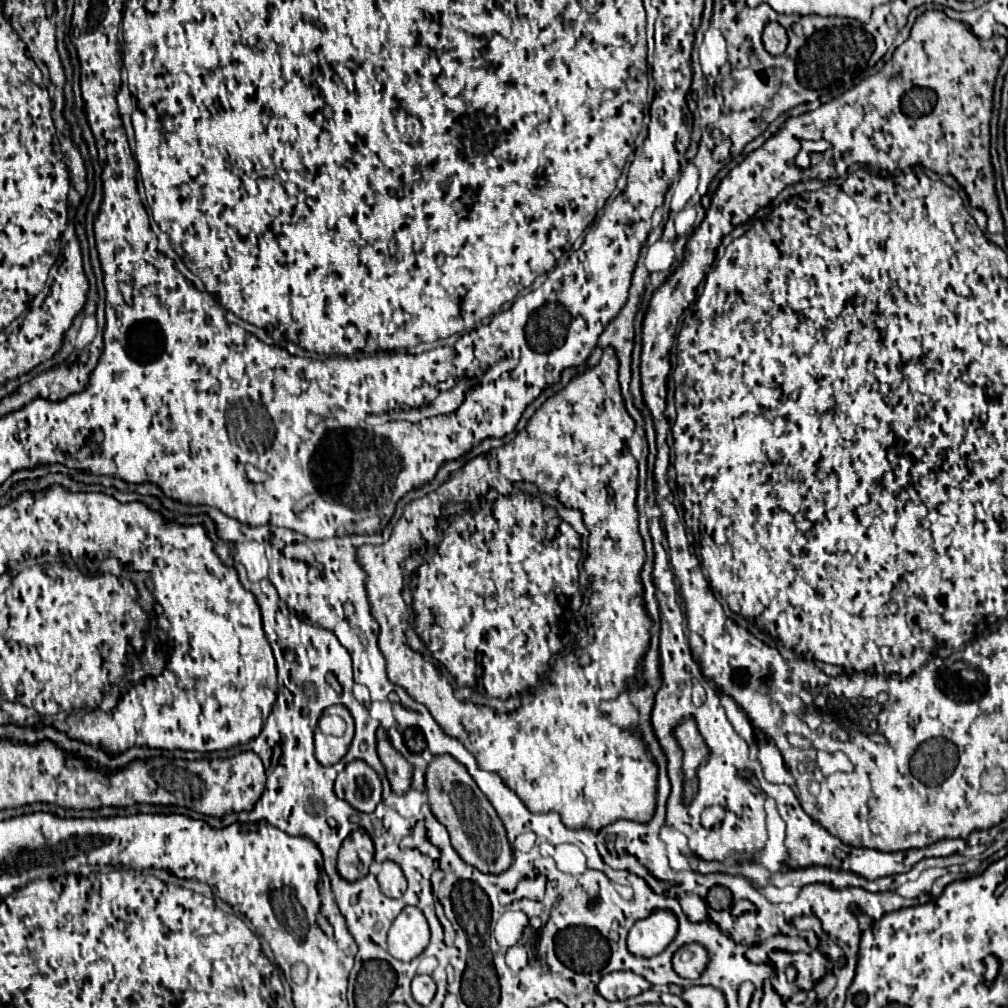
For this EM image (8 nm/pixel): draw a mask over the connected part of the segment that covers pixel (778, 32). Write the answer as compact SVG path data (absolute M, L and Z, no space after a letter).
M769 22L763 30L763 46L769 54L783 54L787 48L787 34L779 22Z

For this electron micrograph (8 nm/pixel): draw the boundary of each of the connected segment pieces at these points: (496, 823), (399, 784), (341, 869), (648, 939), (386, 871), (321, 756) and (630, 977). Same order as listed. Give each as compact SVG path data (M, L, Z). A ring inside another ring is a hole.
M435 756L425 774L427 796L435 818L447 828L451 836L451 846L459 858L479 872L501 874L513 862L513 850L507 840L505 826L501 824L495 808L489 804L485 794L477 788L463 764L457 764L451 756Z
M379 728L377 732L377 752L379 752L379 758L385 766L385 772L387 772L387 778L391 782L391 790L395 794L405 794L411 790L411 776L413 776L413 768L411 764L389 744L389 738L387 738L387 732L383 728Z
M363 828L353 830L341 844L337 856L337 872L343 880L355 882L369 872L369 864L373 862L373 842Z
M655 910L647 918L633 924L629 930L627 948L635 956L657 956L671 944L677 930L679 922L671 910Z
M389 860L381 864L381 872L377 874L377 882L379 882L381 892L389 898L401 898L407 888L407 880L405 880L401 868Z
M341 704L329 706L325 712L341 716L345 720L345 724L347 724L347 730L345 730L345 734L341 738L337 738L337 736L325 736L321 730L315 730L315 758L323 766L333 766L349 750L349 744L353 740L353 718L351 718L349 710L345 706L341 706Z
M627 970L627 972L611 972L601 978L597 984L597 990L607 1000L627 1000L631 996L637 996L645 990L653 988L651 982L647 982L643 976Z

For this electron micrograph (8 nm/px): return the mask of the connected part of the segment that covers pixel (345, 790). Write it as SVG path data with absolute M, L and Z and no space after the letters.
M353 760L347 764L337 774L333 790L337 798L349 802L359 812L373 812L381 802L381 780L363 760Z

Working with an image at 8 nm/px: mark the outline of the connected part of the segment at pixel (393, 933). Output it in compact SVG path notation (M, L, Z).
M405 906L393 920L387 934L387 950L393 958L409 962L417 958L429 944L429 926L415 906Z

